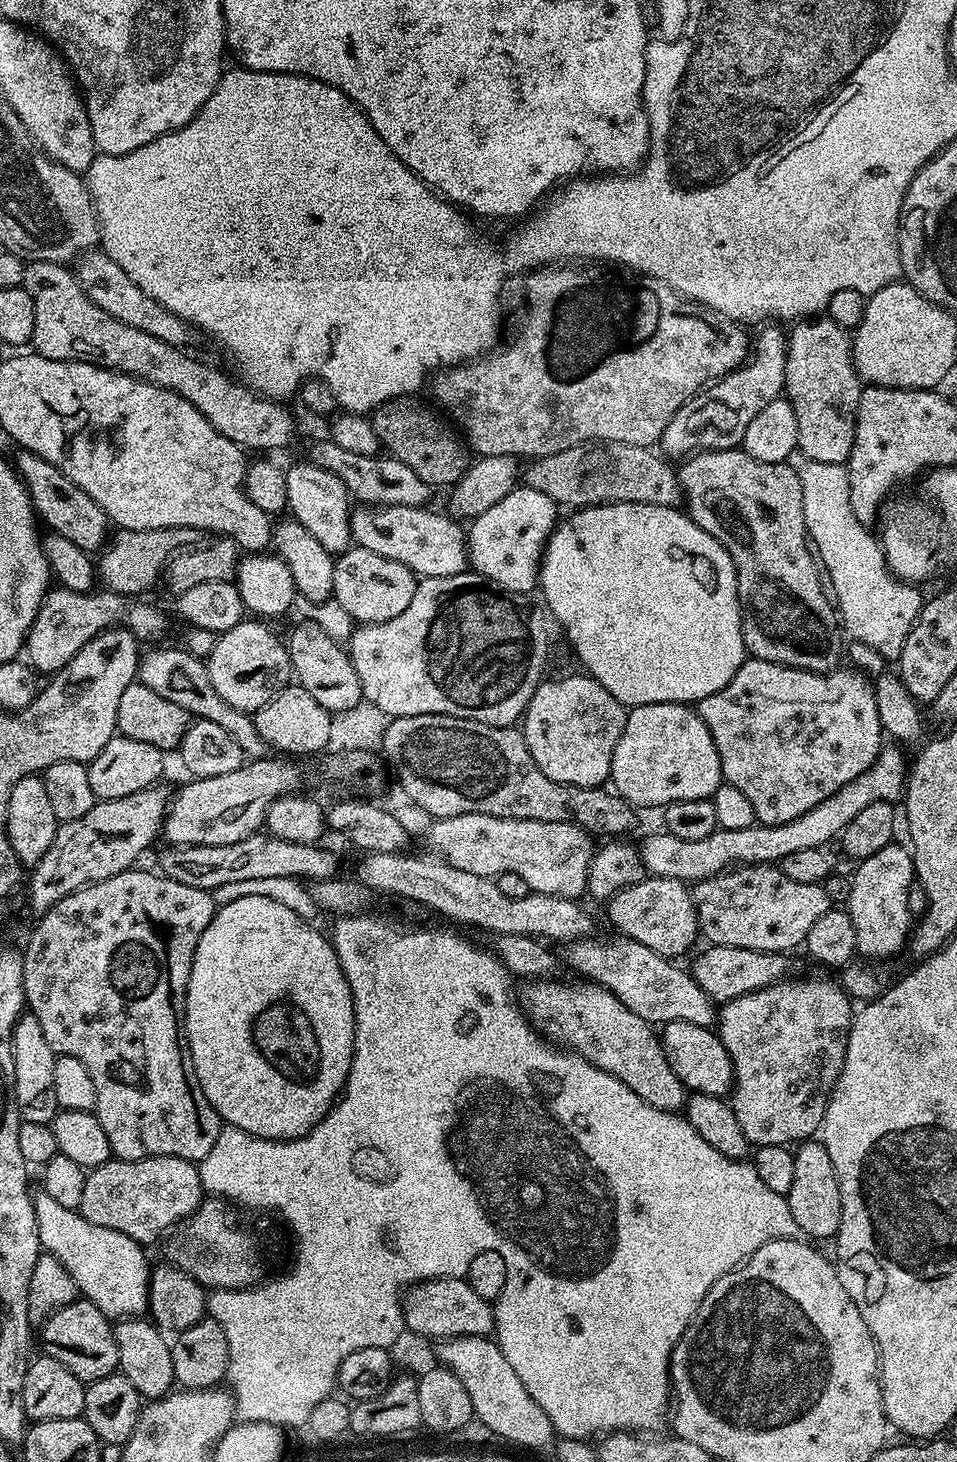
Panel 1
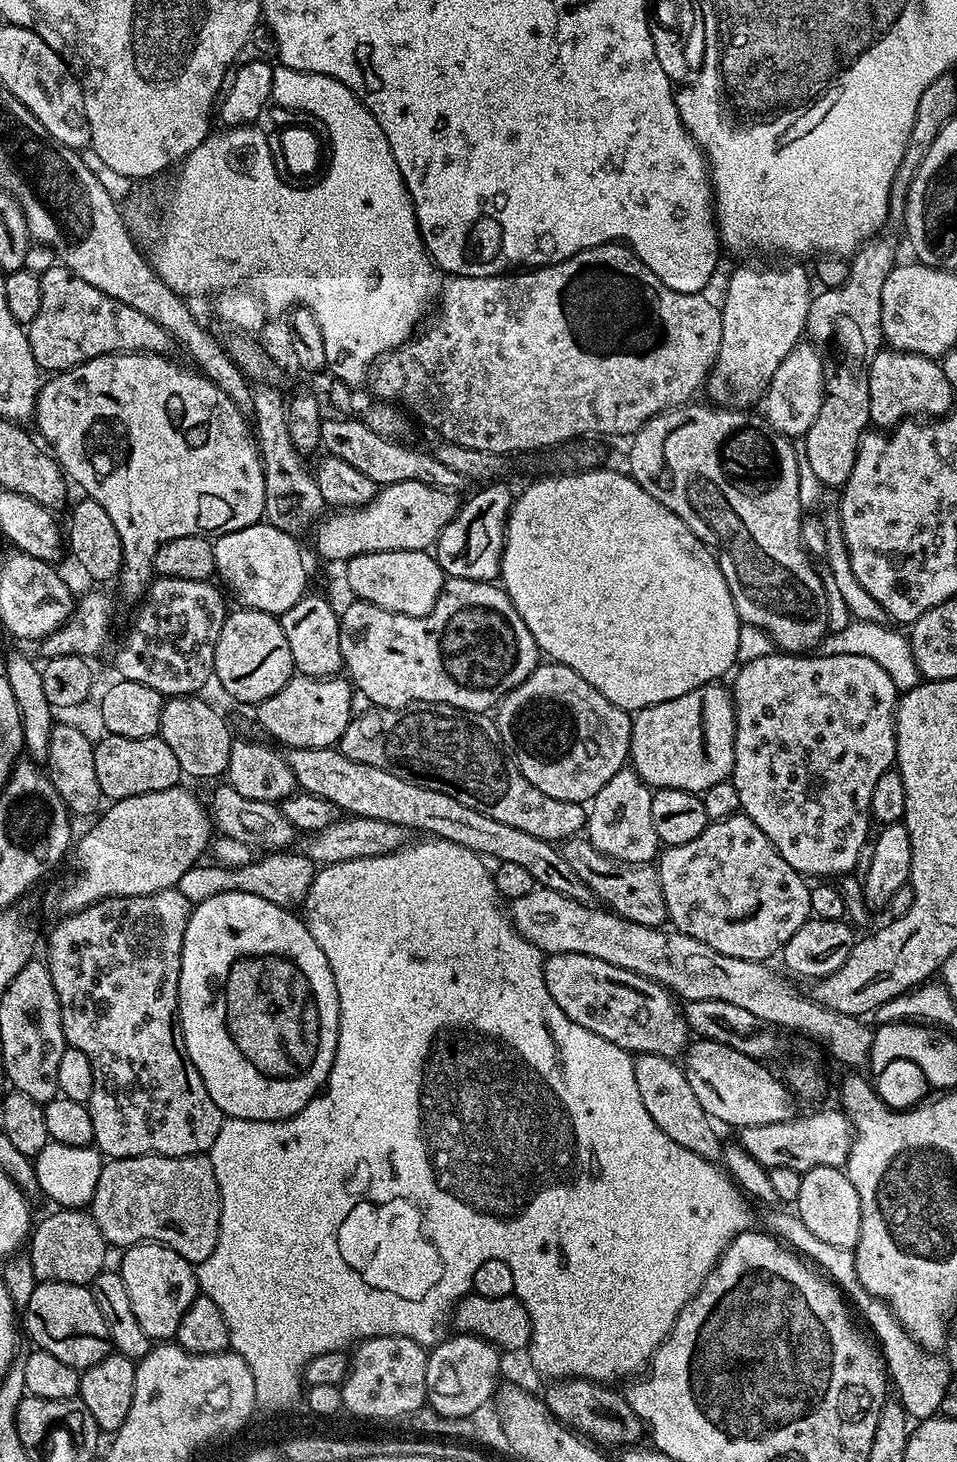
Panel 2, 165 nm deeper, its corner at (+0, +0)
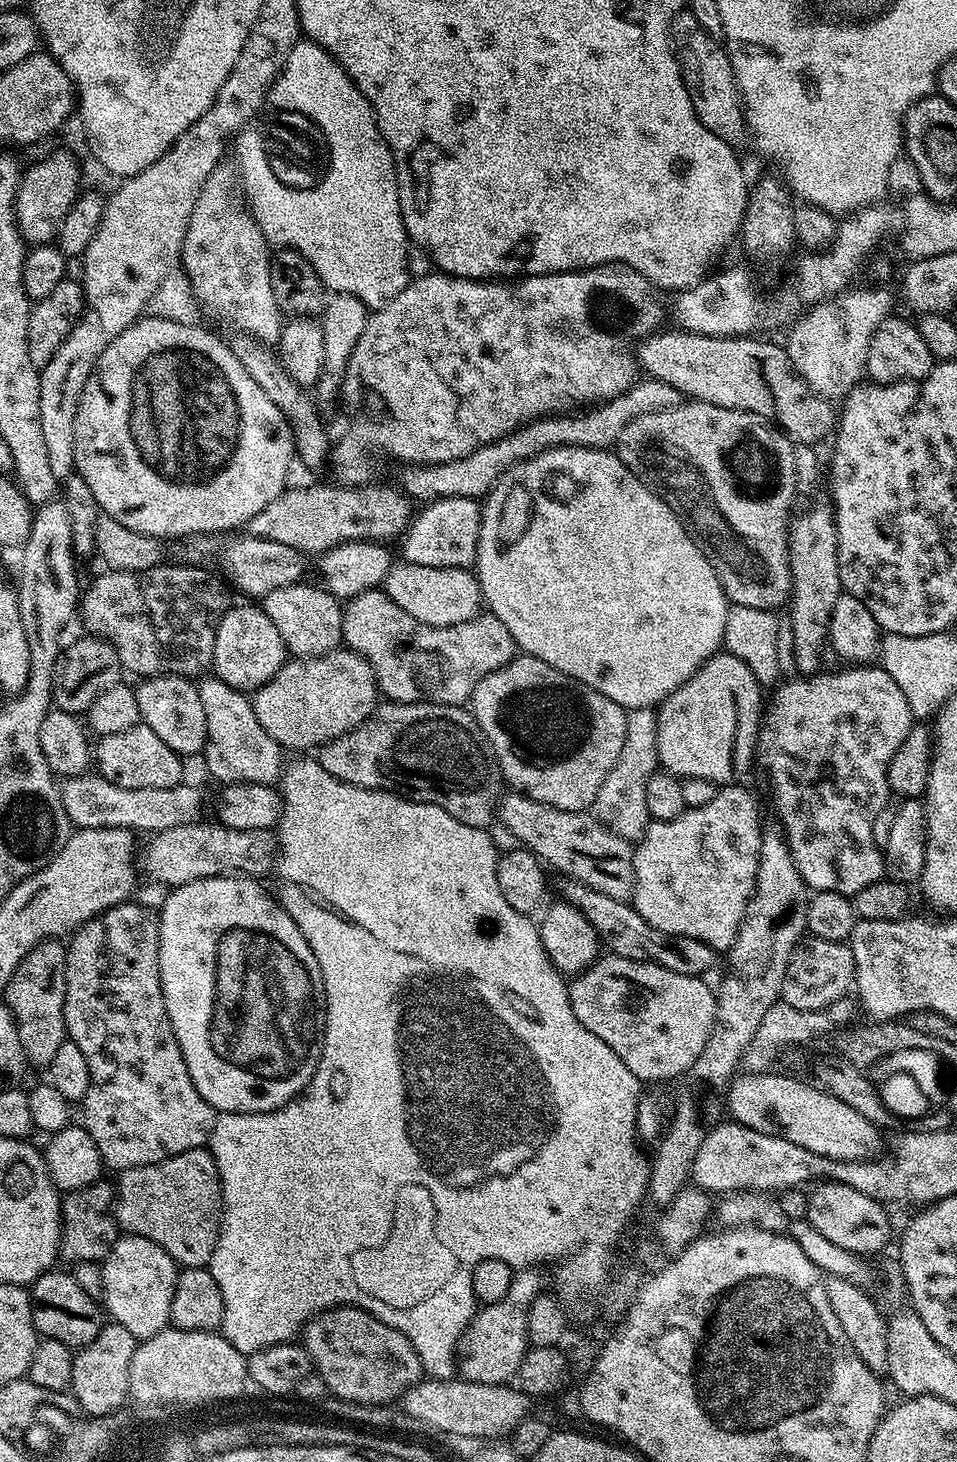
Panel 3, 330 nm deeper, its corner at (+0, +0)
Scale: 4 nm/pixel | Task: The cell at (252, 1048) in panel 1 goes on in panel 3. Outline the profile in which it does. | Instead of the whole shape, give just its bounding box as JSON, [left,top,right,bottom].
[158,876,324,1113]

